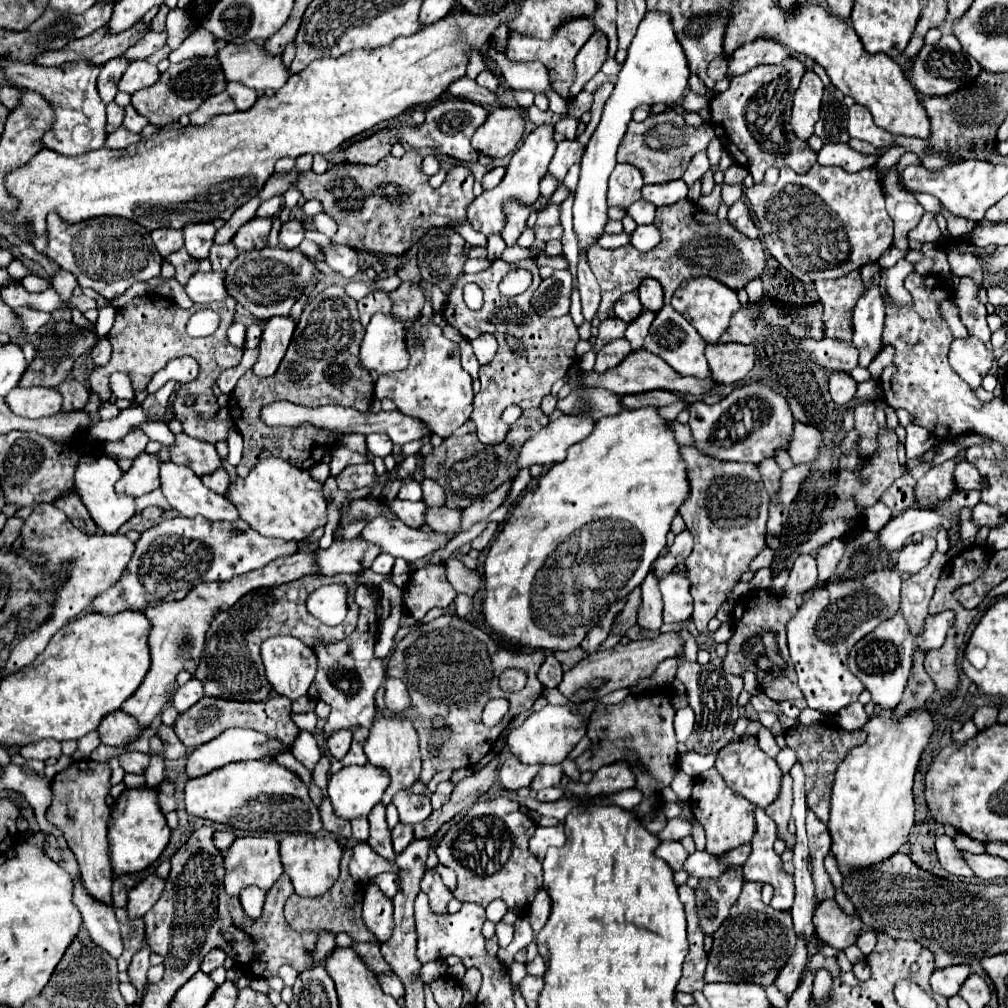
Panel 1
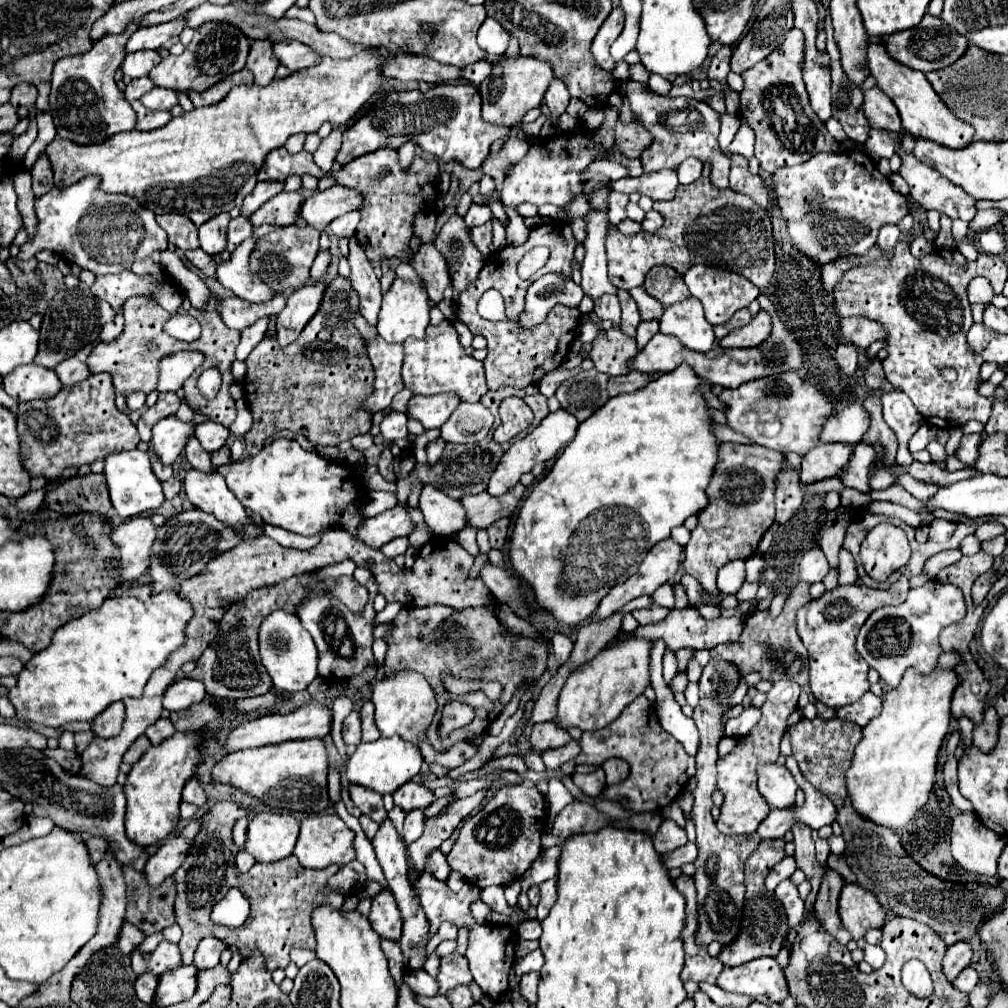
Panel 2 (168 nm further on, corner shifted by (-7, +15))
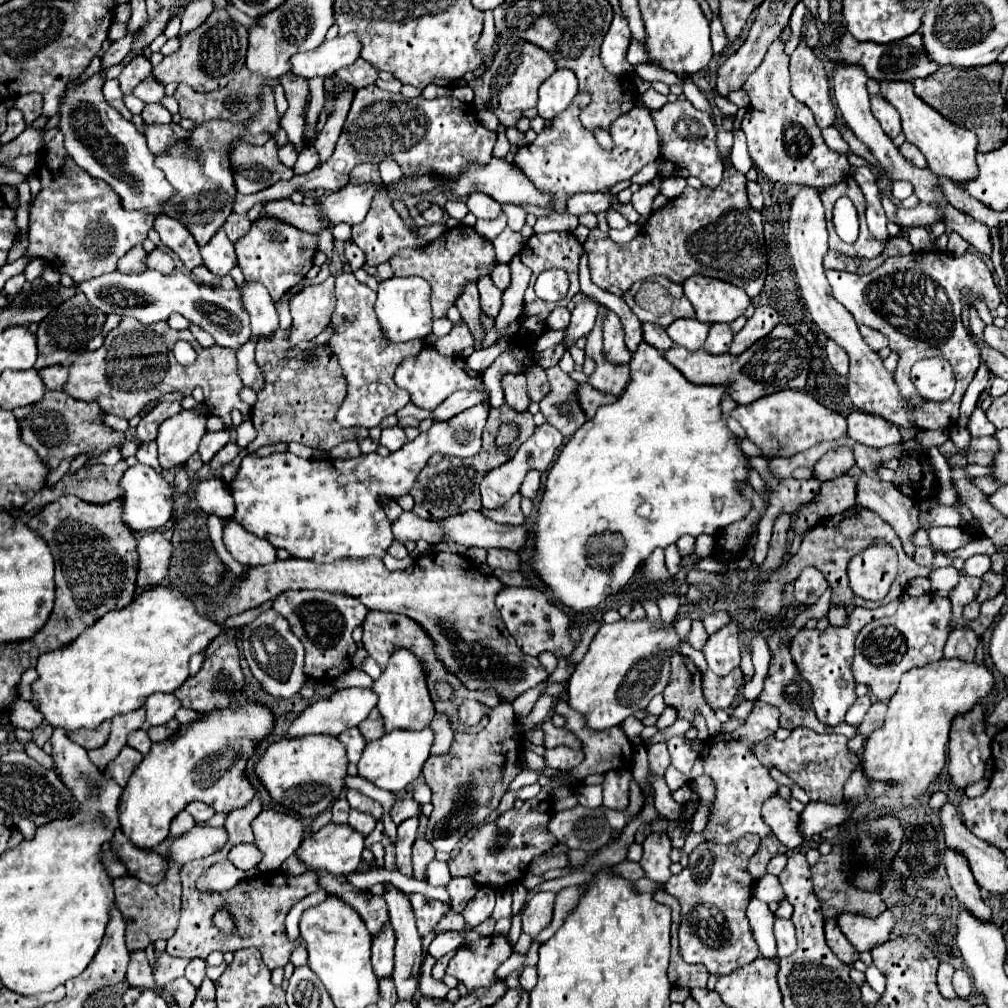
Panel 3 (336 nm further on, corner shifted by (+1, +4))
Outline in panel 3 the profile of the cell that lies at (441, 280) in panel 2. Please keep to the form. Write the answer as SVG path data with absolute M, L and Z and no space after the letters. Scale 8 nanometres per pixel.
M458 224L454 228L448 228L432 244L396 252L390 258L390 266L396 276L412 276L412 274L424 276L432 284L434 318L444 318L448 308L452 308L454 302L464 292L466 284L478 282L482 276L492 274L492 268L496 266L496 254L494 254L492 242L482 238L472 226Z

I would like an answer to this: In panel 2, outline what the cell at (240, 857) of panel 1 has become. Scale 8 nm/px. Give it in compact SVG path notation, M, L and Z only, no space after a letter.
M290 811L257 813L248 823L244 851L250 853L256 859L256 863L276 863L276 861L280 861L292 853L298 831L300 831L300 823L292 817Z

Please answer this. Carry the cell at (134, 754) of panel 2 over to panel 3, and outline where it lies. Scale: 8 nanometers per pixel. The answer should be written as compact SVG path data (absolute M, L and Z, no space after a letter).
M126 746L108 766L106 766L106 774L108 776L112 776L116 782L118 782L118 786L126 786L126 782L128 782L128 778L130 778L130 774L134 772L134 768L142 762L142 754L140 752L136 752L134 748L130 748L130 746Z

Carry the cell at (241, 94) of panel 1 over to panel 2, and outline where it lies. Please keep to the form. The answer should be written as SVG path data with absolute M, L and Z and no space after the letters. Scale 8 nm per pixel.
M254 41L246 61L246 69L254 75L254 83L260 87L268 85L274 79L276 67L276 57L268 53L268 41Z

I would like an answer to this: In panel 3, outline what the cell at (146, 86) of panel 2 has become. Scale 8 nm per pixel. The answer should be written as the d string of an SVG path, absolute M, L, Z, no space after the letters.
M152 74L140 82L136 88L134 88L134 96L144 100L146 104L152 104L152 102L160 102L162 96L164 96L164 84L160 84Z

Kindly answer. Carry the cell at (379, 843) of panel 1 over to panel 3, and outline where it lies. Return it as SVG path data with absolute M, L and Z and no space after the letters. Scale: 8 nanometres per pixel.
M388 886L384 894L392 928L396 932L396 966L392 980L400 998L412 998L418 988L420 966L422 966L422 936L416 930L414 912L404 892Z

